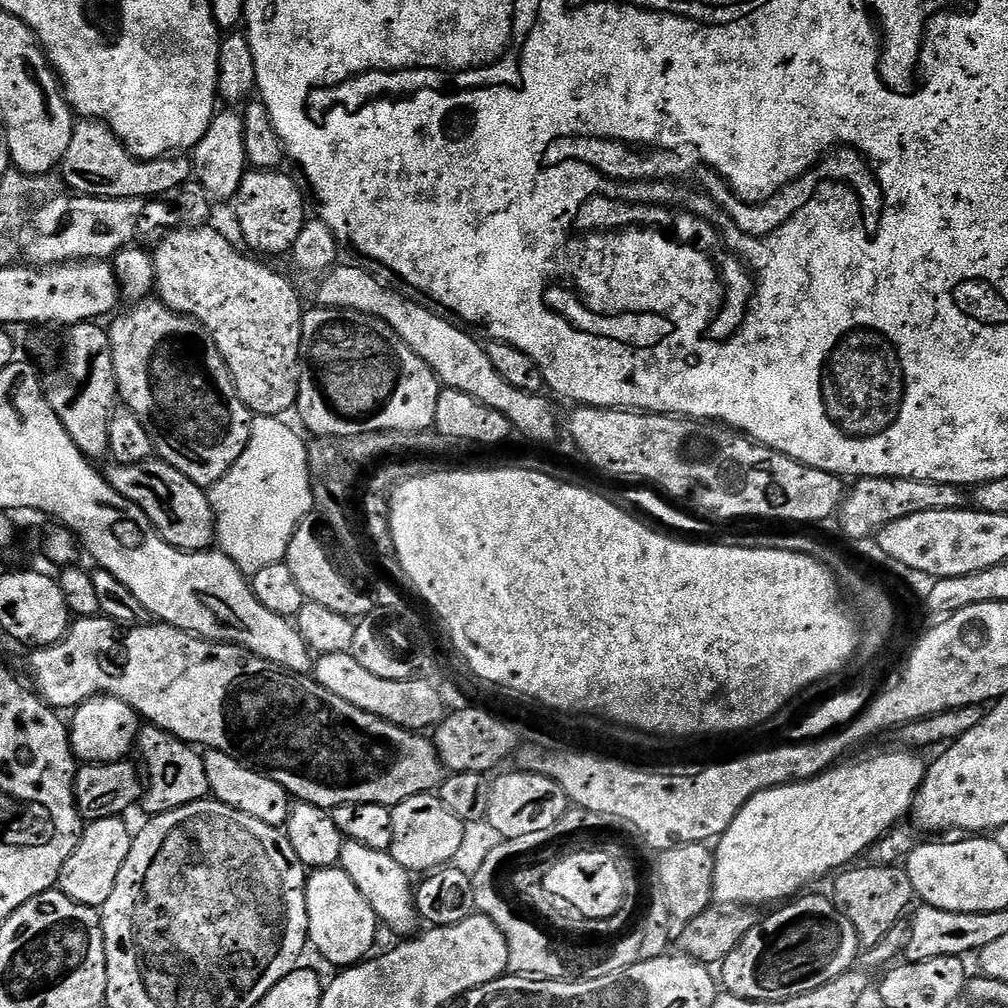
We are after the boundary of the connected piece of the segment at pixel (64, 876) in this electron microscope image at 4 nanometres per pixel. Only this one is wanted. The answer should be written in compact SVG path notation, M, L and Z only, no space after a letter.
M111 816L93 820L85 827L74 854L70 854L62 866L59 891L66 893L74 902L103 909L106 898L110 898L110 893L114 891L114 882L118 882L118 870L122 870L122 862L126 862L126 854L130 854L134 832L128 829L126 821L119 816Z

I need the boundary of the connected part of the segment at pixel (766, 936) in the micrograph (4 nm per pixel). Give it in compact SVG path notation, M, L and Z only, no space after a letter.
M827 895L803 896L769 911L772 913L769 916L767 913L760 924L754 926L754 930L750 930L746 938L742 938L739 946L730 950L722 965L723 991L747 1000L785 1000L798 994L806 994L810 990L818 990L818 986L826 986L826 982L849 971L855 965L852 964L855 960L857 963L862 945L856 937L854 926L850 926L848 919L836 909Z

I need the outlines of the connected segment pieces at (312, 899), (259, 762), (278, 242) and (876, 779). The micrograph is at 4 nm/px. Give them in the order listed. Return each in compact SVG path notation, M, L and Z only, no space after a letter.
M338 866L317 868L307 877L304 885L304 915L307 943L316 947L322 959L337 964L337 969L359 964L373 951L371 948L376 944L378 929L374 910L370 910L370 902L362 898L362 890L358 890L358 886L354 886L354 882L350 882L350 878Z
M101 615L85 616L69 627L60 643L35 649L31 655L31 683L49 708L74 710L91 696L113 696L126 702L151 727L169 732L185 744L226 754L278 782L289 797L305 804L329 810L343 804L395 806L406 798L432 792L442 780L442 765L431 739L423 740L423 735L342 702L311 675L288 672L268 660L254 658L243 648L201 640L169 624L121 626Z
M248 170L234 197L236 224L240 227L245 242L253 248L251 251L261 252L256 253L261 257L291 253L294 242L298 242L298 234L302 234L302 226L306 222L304 196L300 193L299 186L286 173L284 170Z
M912 750L895 751L868 756L857 764L844 762L812 780L768 788L765 792L754 794L715 845L712 891L715 903L720 906L776 906L795 897L804 890L799 888L806 887L815 876L824 876L831 868L843 869L855 861L852 860L855 856L863 857L876 841L903 821L900 820L903 816L905 819L911 813L916 792L924 781L926 760L920 757L923 755Z

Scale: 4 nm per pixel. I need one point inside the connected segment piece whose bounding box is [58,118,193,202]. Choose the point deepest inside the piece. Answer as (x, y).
(97, 163)

